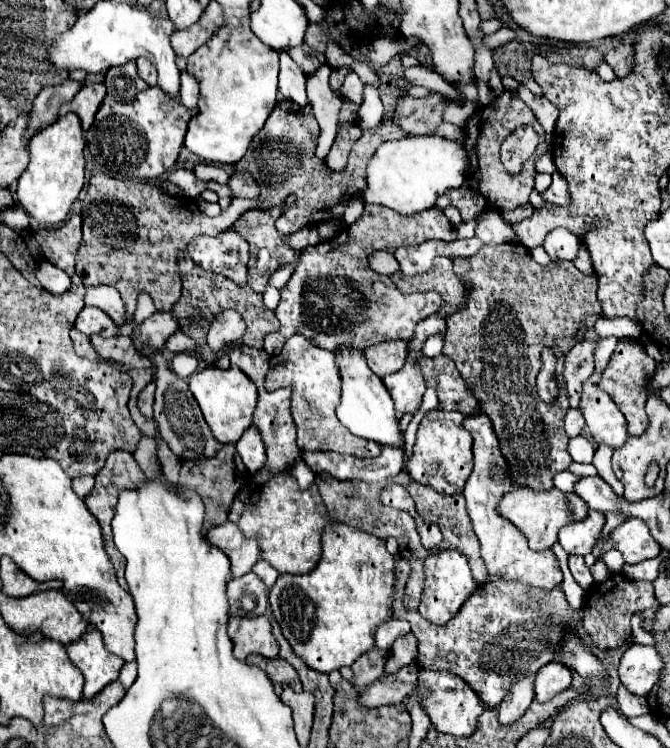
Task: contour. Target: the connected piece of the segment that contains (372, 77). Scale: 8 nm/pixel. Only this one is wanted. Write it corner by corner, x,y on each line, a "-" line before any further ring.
351,63
353,71
359,75
359,79
365,83
365,85
373,85
373,87
379,87
379,75
365,63

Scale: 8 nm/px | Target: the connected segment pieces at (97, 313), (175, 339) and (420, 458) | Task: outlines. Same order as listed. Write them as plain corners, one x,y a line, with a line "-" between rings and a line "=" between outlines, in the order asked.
83,307
83,311
79,313
77,321
75,321
75,329
81,331
83,335
91,337
91,335
101,335
101,337
113,337
113,335
129,335
129,327
125,327
123,331
119,331
115,327
115,323
97,307
=
177,329
177,331
167,339
165,349
167,349
169,353
195,353
195,341
193,341
189,335
181,333
181,329
=
421,421
421,427
417,431
417,441
413,447
413,459
419,467
405,467
405,471
419,481
421,485
433,487
437,493
443,495
455,495
461,493
471,469
473,469
473,453
471,453
473,439
461,425
455,425
451,421

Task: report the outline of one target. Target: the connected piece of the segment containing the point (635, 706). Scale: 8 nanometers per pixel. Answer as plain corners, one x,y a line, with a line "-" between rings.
621,685
619,691
617,691
617,701
619,701
621,713
625,713
627,717
639,717
639,715
649,713
647,699
645,699
645,697
635,697
635,695
631,695
623,685

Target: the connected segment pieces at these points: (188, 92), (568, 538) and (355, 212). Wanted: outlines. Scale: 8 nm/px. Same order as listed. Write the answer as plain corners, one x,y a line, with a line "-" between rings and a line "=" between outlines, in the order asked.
181,73
181,91
179,91
179,101
183,105
189,105
191,109
197,107
199,99
199,85
193,81
193,77
187,77
187,73
=
589,509
583,521
569,523
559,531
559,543
565,549
565,553
587,555
591,553
593,545
601,539
603,525
605,525
605,513
=
357,195
357,199
351,199
349,205
345,207
345,213
343,213
343,223
345,225
351,225
355,223
363,213
363,197

